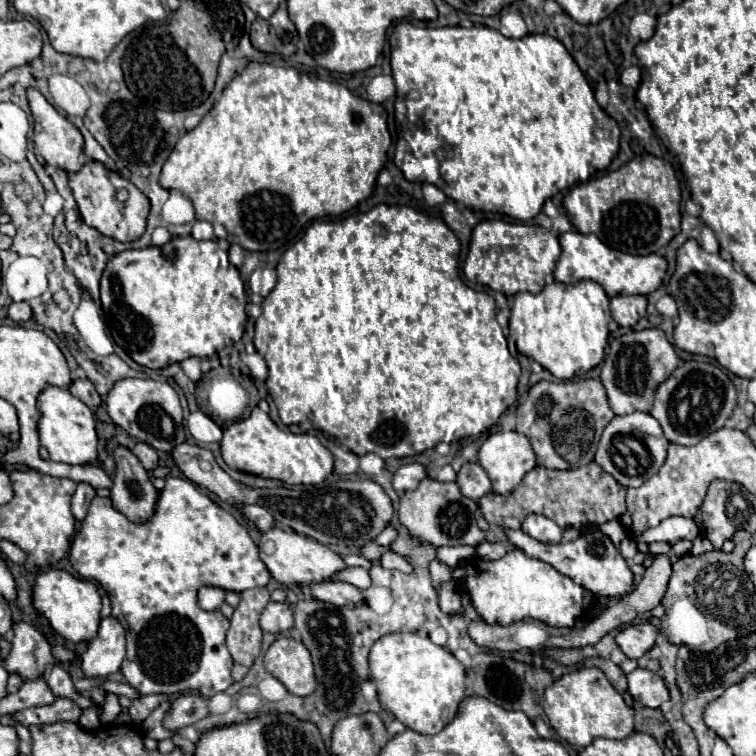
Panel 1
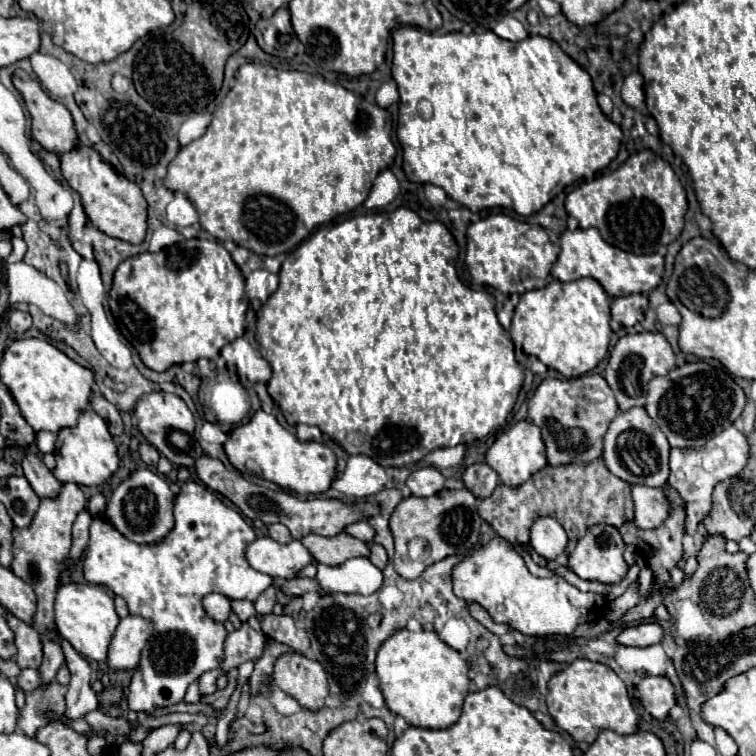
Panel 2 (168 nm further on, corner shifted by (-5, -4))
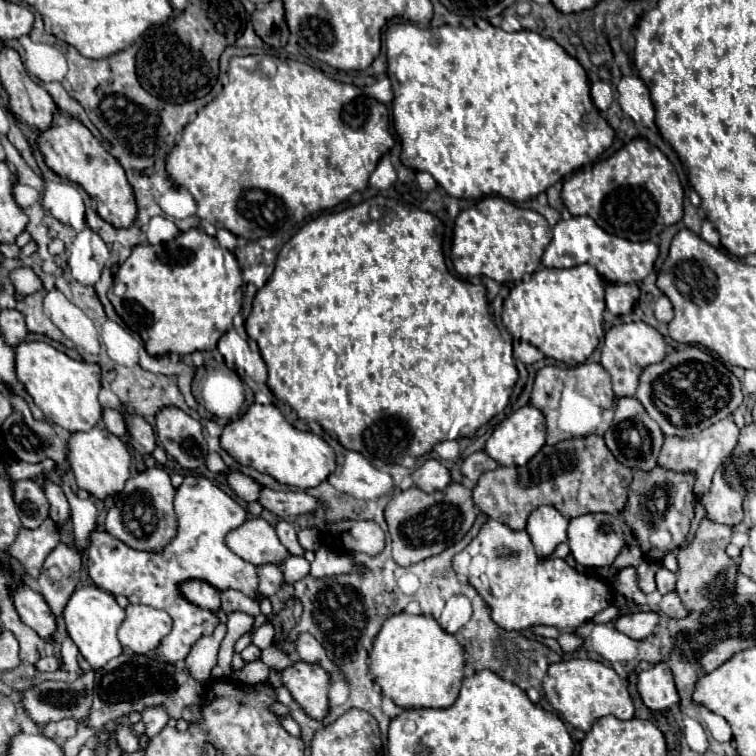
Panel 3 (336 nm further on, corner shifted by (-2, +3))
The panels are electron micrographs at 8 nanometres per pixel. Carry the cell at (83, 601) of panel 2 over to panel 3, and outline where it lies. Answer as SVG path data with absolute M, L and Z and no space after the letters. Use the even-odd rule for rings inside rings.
M93 585L75 589L65 605L63 619L65 619L69 637L79 647L81 655L87 659L87 663L93 669L101 669L107 661L111 661L113 657L119 657L123 653L121 643L117 639L117 629L119 629L121 621L125 619L125 611L117 605L117 601L111 593L107 593L99 587L93 587Z

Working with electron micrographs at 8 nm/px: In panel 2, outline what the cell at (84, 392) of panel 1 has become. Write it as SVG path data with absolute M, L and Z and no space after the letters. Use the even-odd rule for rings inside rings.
M94 396L90 400L90 406L106 422L106 426L108 426L108 430L110 430L112 436L120 436L122 434L122 428L124 428L122 426L122 418L120 418L120 412L118 412L118 408L114 404L110 404L102 396Z

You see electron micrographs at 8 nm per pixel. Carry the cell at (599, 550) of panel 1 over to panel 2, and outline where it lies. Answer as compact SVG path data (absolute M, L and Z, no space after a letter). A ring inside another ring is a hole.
M608 524L590 526L586 530L586 534L576 542L576 548L570 552L568 568L584 580L596 580L596 582L602 582L602 584L616 584L628 572L628 564L624 562L624 556L622 556L624 546L626 544L624 544L620 532L614 526L608 526Z

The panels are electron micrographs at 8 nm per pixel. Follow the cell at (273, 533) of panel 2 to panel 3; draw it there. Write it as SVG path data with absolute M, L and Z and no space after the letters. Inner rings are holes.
M281 519L275 529L277 529L277 537L281 539L281 543L287 547L287 551L291 555L303 555L303 547L299 545L297 531L295 531L295 527L291 523L287 523L287 521Z

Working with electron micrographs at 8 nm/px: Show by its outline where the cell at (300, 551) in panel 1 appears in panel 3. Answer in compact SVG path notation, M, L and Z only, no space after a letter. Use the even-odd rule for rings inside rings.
M261 517L245 521L227 535L227 547L253 565L279 565L289 557L275 529Z

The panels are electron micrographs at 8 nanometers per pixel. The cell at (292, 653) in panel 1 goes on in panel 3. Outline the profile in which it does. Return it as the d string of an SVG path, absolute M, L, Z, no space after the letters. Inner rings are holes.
M297 661L291 667L279 671L279 675L283 685L309 717L321 719L327 715L329 675L325 669L313 663Z

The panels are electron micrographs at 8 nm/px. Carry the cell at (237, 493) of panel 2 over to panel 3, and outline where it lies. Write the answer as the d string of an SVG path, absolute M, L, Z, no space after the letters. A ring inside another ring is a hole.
M227 471L227 473L225 473L225 479L227 479L227 485L231 487L231 491L233 491L239 499L243 499L243 501L247 501L247 503L259 501L259 493L261 493L263 487L261 487L261 483L255 481L253 477L249 477L249 475L241 473L241 471Z

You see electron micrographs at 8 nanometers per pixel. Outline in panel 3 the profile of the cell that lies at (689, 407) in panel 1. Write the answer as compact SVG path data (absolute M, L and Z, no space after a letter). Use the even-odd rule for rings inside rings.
M685 347L669 353L661 363L643 369L635 397L665 435L687 437L729 417L743 401L739 379L725 363L699 347Z

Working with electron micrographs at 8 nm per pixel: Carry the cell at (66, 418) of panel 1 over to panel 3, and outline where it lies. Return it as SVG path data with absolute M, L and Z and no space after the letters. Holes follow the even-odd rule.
M99 423L89 431L89 433L71 433L69 437L69 453L67 461L71 467L71 473L75 475L77 487L89 491L97 499L105 499L107 495L119 493L129 479L129 465L131 457L127 453L127 447L119 437L113 437L105 427Z

